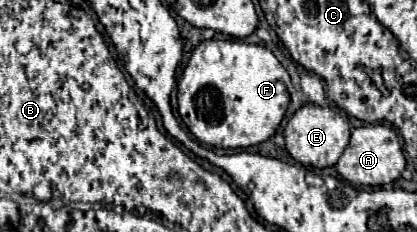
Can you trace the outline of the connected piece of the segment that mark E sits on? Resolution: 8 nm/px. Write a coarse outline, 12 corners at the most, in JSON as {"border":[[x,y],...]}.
{"border":[[304,104],[284,128],[286,150],[314,168],[334,166],[350,124],[330,106]]}

